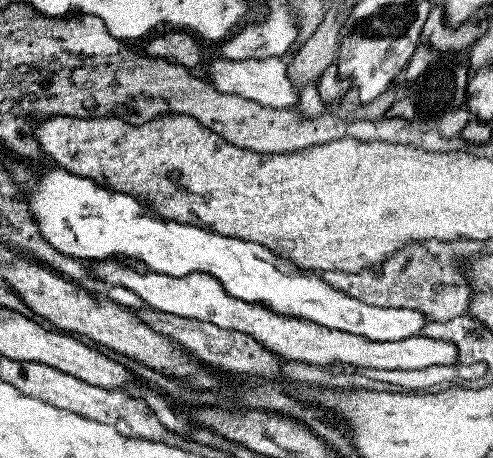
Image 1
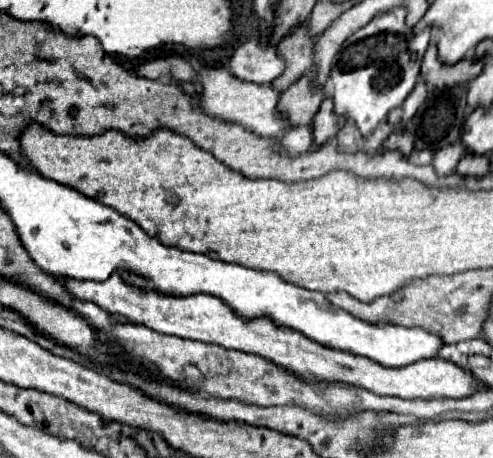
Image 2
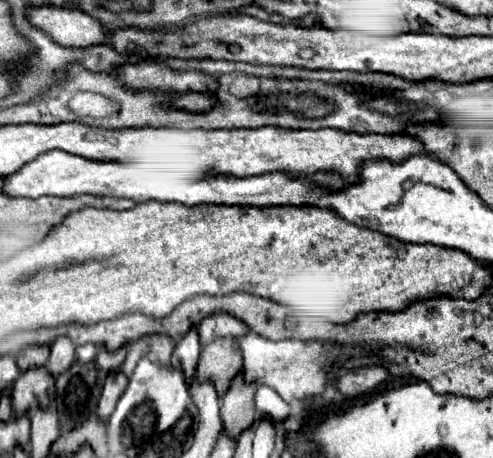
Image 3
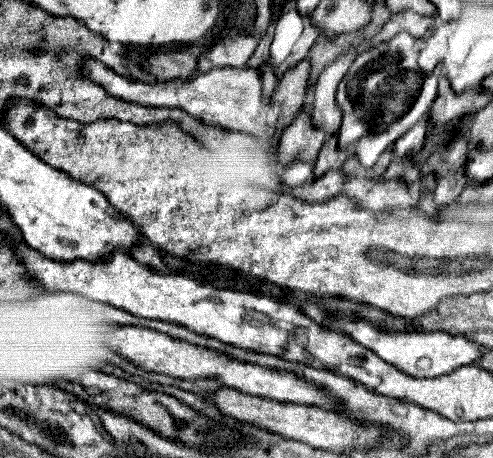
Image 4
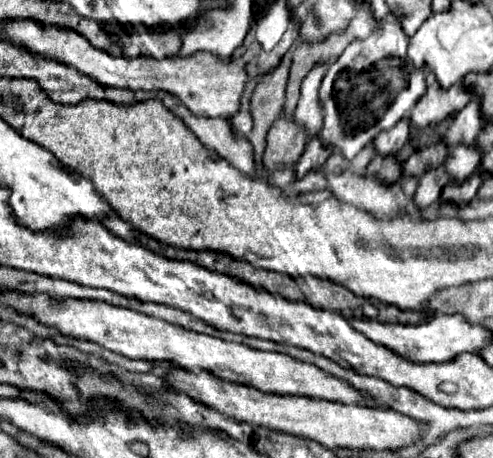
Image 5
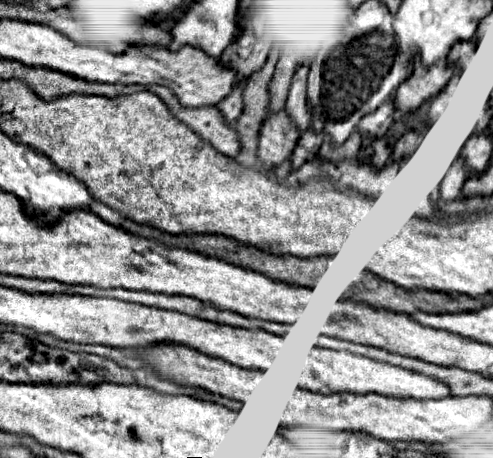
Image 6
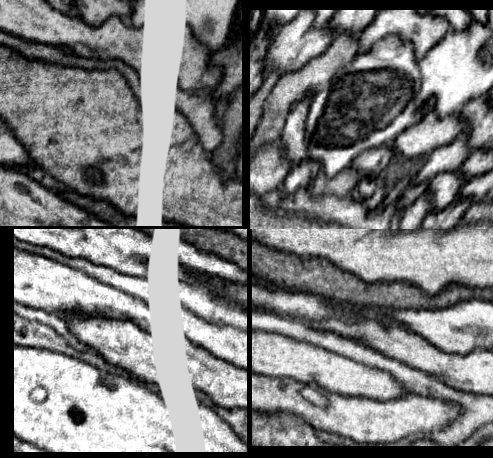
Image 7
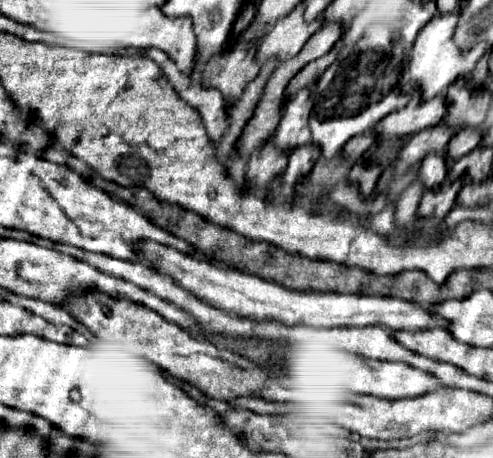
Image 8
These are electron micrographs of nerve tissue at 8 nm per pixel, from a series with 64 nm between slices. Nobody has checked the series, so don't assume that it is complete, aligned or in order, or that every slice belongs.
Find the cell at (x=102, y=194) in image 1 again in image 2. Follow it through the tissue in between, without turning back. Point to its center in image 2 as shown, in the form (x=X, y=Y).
(x=67, y=234)

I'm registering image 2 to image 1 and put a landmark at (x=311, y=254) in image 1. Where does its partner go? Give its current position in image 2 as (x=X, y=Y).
(x=311, y=279)

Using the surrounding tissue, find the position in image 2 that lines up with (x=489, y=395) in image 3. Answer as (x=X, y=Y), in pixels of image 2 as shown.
(x=39, y=16)

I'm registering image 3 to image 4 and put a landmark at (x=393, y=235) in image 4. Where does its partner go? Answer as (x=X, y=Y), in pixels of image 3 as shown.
(x=106, y=283)

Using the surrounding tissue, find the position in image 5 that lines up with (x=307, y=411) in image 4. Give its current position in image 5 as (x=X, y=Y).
(x=294, y=397)

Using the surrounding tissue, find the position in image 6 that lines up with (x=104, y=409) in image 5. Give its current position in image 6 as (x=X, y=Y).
(x=119, y=402)

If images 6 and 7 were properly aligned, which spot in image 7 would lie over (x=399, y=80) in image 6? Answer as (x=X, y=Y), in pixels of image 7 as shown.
(x=416, y=115)

